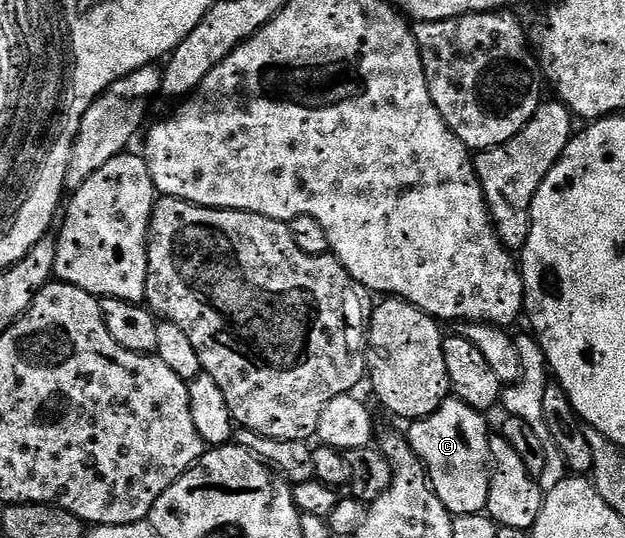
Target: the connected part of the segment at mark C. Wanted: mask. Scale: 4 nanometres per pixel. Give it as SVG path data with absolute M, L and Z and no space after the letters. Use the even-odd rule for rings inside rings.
M449 396L433 414L415 419L406 430L412 450L422 460L424 471L432 481L438 500L453 516L482 514L488 508L488 484L493 435L488 434L488 422L483 413L462 399Z

